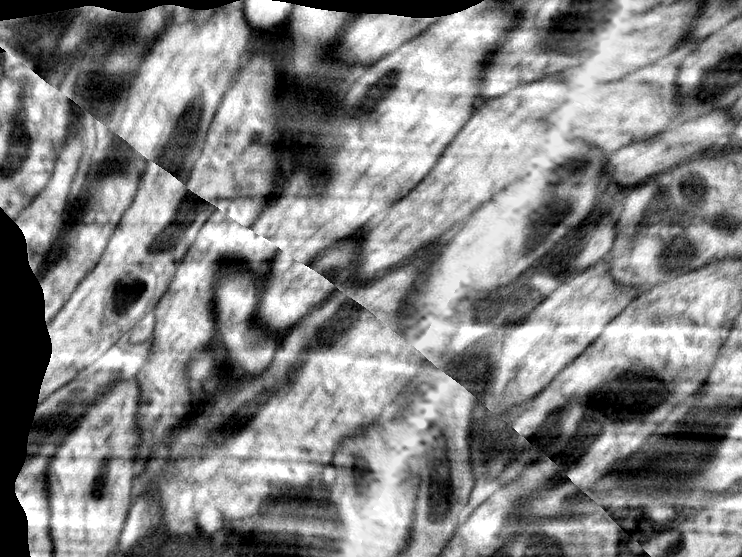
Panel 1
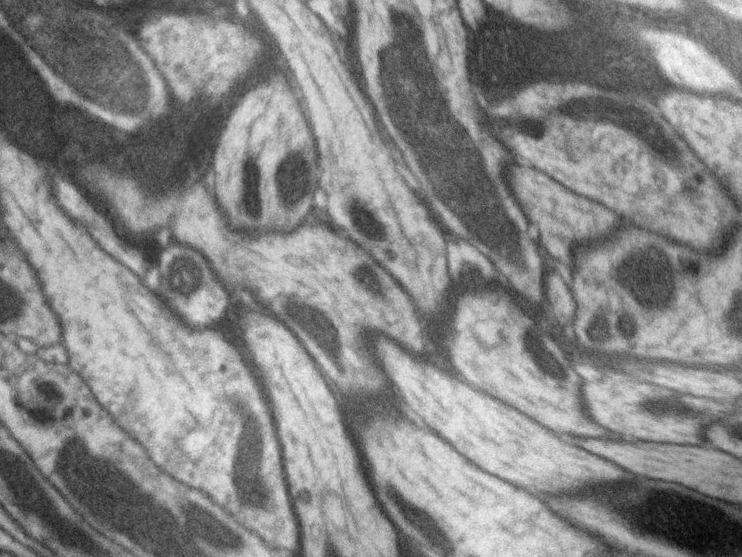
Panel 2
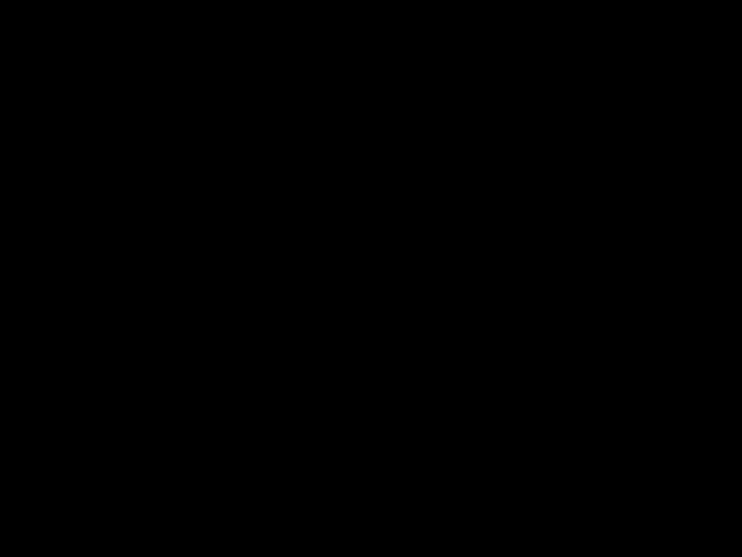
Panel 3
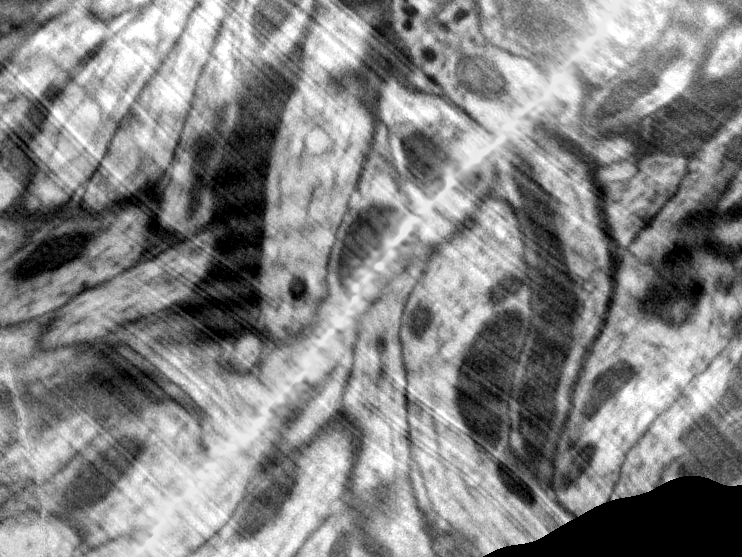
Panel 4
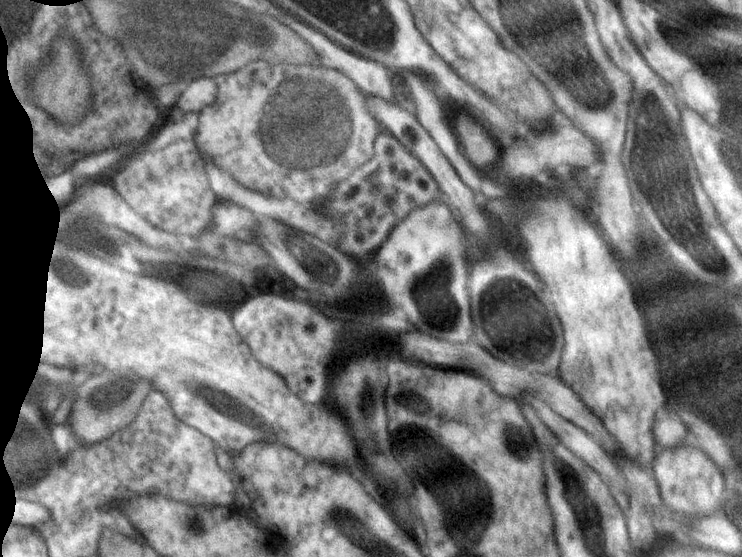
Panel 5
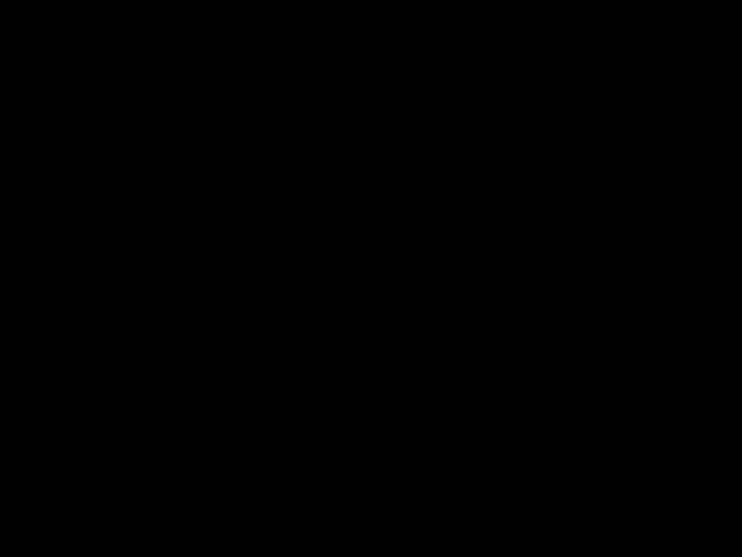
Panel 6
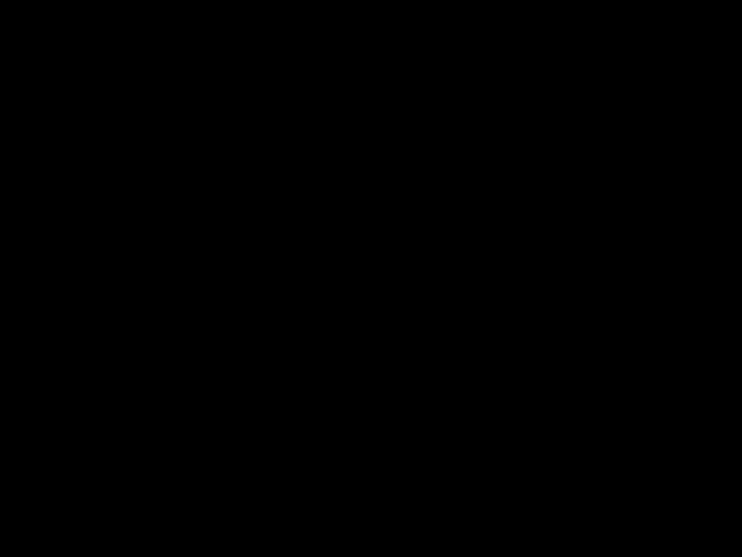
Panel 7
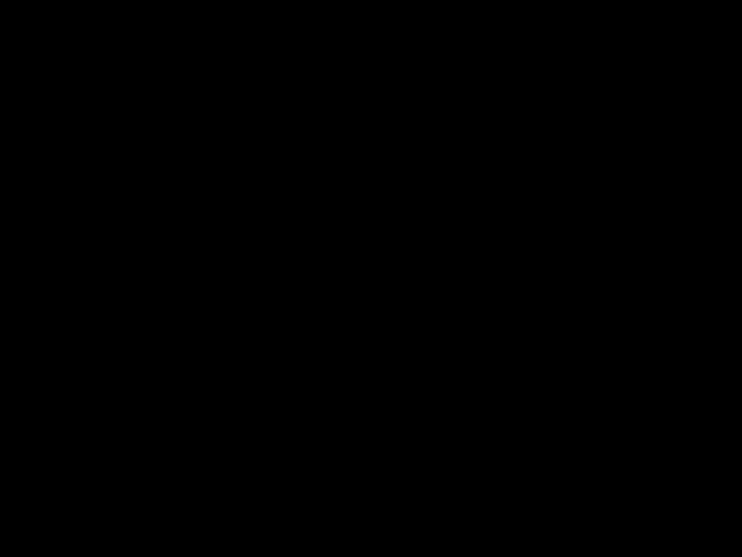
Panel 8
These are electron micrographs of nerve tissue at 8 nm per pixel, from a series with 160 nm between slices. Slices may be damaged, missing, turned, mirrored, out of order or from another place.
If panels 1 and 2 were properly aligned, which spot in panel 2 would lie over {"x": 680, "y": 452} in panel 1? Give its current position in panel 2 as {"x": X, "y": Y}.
{"x": 556, "y": 50}

